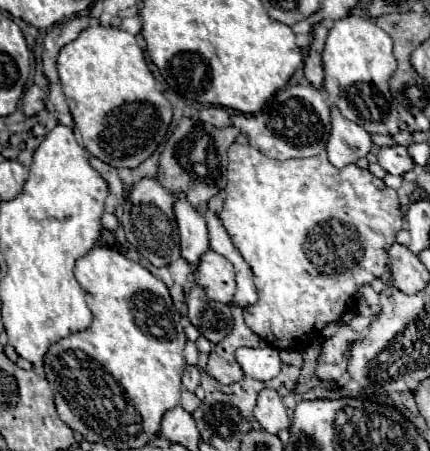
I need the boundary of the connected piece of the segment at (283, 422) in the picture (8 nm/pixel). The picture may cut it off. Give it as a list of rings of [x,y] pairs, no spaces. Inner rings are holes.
[[[267,387],[257,397],[255,419],[259,421],[261,429],[265,429],[267,433],[273,433],[273,435],[277,435],[277,431],[287,429],[291,425],[281,397],[277,395],[275,389],[267,389]]]

